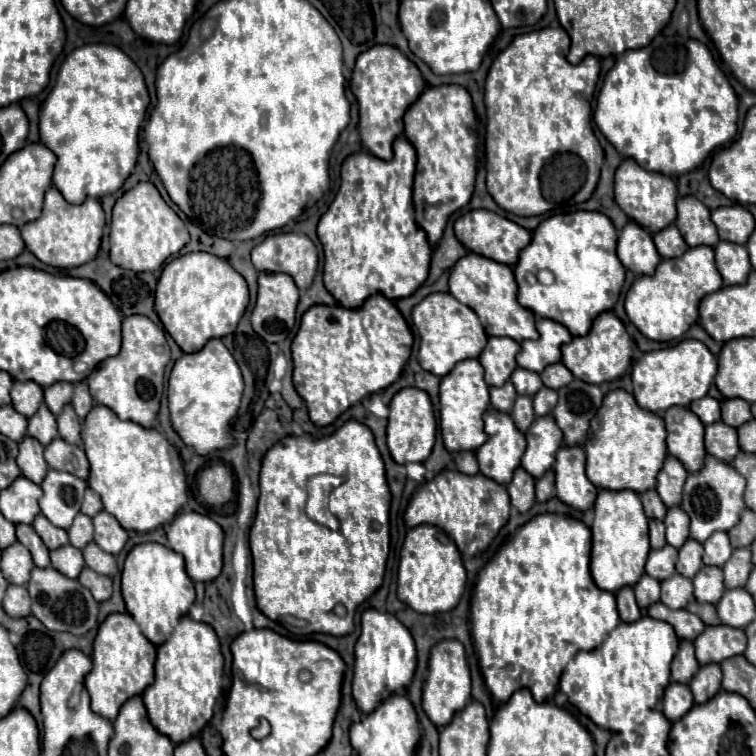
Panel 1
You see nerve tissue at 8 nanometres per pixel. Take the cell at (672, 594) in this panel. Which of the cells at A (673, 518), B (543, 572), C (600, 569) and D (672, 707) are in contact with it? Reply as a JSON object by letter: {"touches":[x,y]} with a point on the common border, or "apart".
{"A":"apart","B":"apart","C":"apart","D":"apart"}

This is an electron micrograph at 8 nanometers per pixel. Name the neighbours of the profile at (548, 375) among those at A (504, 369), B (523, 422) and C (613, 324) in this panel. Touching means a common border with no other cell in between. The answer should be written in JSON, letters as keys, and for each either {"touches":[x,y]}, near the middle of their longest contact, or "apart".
{"A":"apart","B":"apart","C":{"touches":[568,369]}}

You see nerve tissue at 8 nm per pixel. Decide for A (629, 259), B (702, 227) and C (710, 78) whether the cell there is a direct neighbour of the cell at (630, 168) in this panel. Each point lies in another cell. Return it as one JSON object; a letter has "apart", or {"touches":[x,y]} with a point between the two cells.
{"A":{"touches":[641,227]},"B":{"touches":[676,210]},"C":{"touches":[647,170]}}

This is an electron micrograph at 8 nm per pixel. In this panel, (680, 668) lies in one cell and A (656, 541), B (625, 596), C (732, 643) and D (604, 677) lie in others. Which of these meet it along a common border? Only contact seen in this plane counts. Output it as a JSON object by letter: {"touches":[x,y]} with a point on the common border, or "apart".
{"A":"apart","B":"apart","C":{"touches":[695,655]},"D":{"touches":[671,661]}}

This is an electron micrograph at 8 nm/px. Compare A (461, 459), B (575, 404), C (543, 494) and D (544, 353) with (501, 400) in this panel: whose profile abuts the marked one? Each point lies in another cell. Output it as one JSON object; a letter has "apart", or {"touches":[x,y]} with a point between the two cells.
{"A":"apart","B":"apart","C":"apart","D":"apart"}

